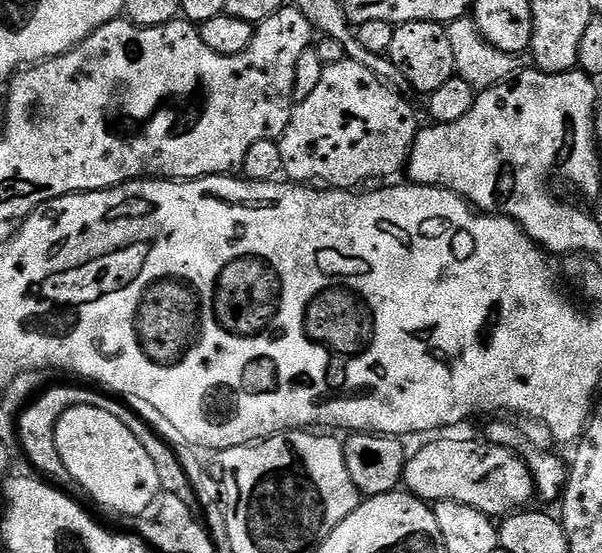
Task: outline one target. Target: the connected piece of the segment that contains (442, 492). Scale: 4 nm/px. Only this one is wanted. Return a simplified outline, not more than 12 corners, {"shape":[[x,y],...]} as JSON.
{"shape":[[457,438],[412,451],[403,482],[423,502],[497,520],[535,498],[508,446]]}

